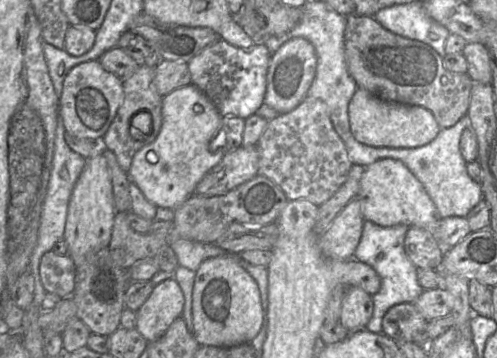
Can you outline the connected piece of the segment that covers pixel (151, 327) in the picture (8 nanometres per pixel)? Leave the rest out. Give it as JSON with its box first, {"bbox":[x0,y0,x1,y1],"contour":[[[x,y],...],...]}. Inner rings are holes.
{"bbox":[136,276,183,342],"contour":[[[172,276],[155,285],[152,293],[136,312],[136,329],[149,342],[158,340],[182,315],[183,291]]]}

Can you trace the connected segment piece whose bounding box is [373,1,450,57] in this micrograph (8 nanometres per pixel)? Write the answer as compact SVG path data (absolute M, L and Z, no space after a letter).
M424 1L395 4L373 17L390 32L428 44L441 57L446 54L445 42L450 32L428 15Z

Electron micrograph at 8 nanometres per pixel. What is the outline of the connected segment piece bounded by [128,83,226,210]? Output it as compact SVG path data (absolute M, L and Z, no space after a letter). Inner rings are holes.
M188 84L177 88L163 97L162 126L157 138L150 144L137 151L132 159L128 176L134 182L145 198L157 207L176 209L194 194L197 184L204 175L216 166L225 150L218 147L218 133L220 132L222 116L212 101L195 85ZM153 151L158 156L156 163L148 162L146 156Z

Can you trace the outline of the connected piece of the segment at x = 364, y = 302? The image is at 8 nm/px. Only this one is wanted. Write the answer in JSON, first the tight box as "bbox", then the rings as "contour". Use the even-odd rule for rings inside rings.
{"bbox":[340,286,373,333],"contour":[[[357,286],[349,287],[342,300],[340,322],[350,333],[366,329],[373,308],[373,300],[369,293]]]}

